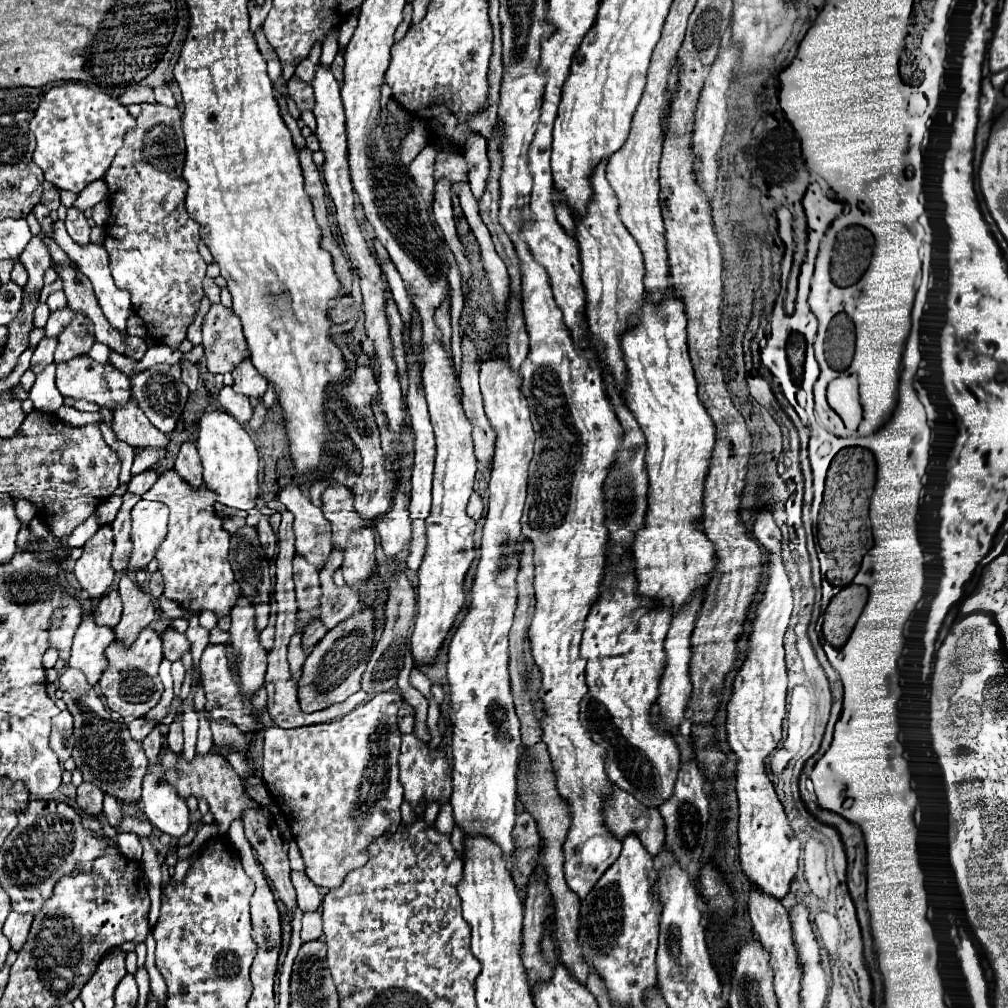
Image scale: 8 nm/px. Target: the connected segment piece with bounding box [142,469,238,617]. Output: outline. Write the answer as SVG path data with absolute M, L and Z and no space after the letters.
M170 469L158 477L142 499L160 501L170 509L168 535L154 555L158 561L158 571L164 577L162 595L176 601L184 611L200 613L210 609L216 617L230 615L238 593L234 589L234 573L228 561L230 533L222 527L222 519L214 511L218 495L206 485L198 489L192 487L180 475L176 475L174 469Z

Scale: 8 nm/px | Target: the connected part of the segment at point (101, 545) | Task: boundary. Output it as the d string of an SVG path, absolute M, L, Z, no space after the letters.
M100 525L94 537L84 545L82 557L76 561L74 575L90 599L100 599L114 579L114 569L110 565L110 555L114 549L114 537L110 525Z

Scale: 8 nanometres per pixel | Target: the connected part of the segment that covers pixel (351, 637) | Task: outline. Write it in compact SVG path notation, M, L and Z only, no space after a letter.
M364 607L356 611L346 621L338 623L330 629L308 655L302 677L298 681L298 701L304 713L312 713L318 709L326 709L328 705L340 703L348 699L352 693L360 689L362 673L366 671L366 663L370 659L370 651L374 645L374 609Z

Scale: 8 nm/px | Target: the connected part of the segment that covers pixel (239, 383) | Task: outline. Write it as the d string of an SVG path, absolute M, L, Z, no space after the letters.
M244 359L234 371L234 385L232 389L236 393L242 393L246 397L262 397L264 391L268 389L268 383L266 379L262 379L262 375L258 375L256 367L250 363L250 359Z

